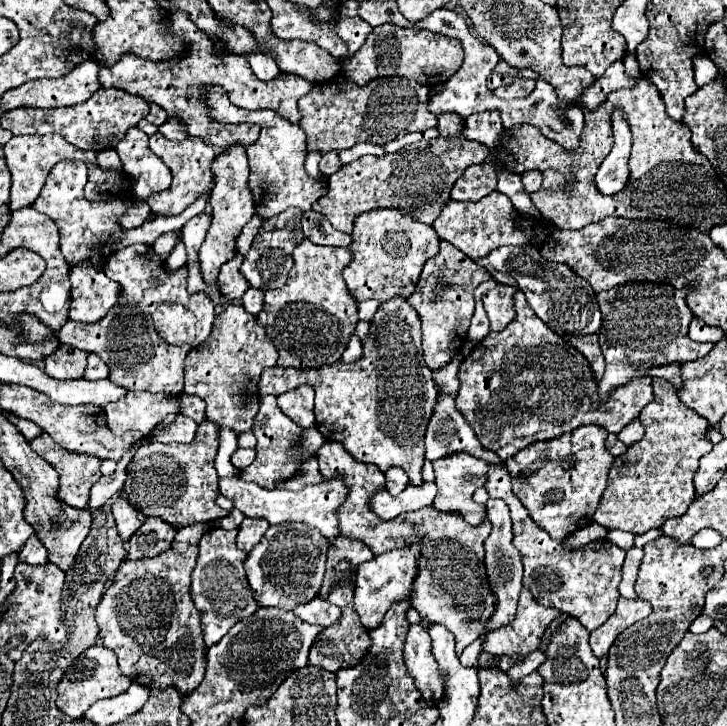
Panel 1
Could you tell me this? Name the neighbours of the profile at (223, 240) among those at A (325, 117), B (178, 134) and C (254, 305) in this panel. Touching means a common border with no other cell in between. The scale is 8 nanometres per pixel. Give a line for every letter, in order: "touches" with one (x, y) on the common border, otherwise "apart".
A: apart
B: apart
C: apart

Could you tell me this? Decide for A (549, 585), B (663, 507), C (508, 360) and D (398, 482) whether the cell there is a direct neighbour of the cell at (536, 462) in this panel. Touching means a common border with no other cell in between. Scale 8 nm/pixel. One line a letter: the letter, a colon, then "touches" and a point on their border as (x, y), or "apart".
A: touches (526, 508)
B: touches (603, 491)
C: touches (557, 437)
D: apart

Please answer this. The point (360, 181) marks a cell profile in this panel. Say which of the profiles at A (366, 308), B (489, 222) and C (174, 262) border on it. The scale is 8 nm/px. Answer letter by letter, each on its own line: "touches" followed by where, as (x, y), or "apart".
A: apart
B: touches (441, 211)
C: apart

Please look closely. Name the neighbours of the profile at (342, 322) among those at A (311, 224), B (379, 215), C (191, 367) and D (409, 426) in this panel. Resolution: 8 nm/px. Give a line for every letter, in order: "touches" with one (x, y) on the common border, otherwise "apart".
A: touches (324, 245)
B: touches (344, 280)
C: touches (269, 338)
D: touches (307, 367)

